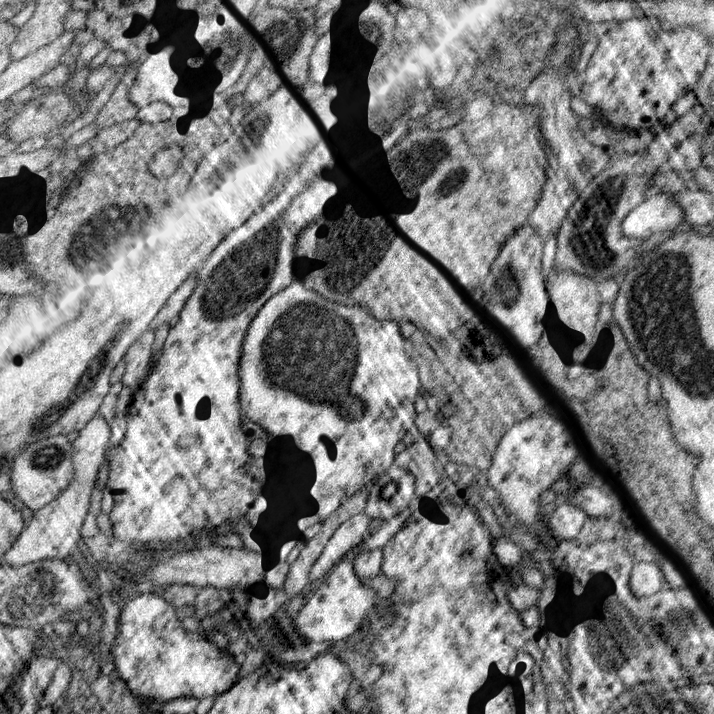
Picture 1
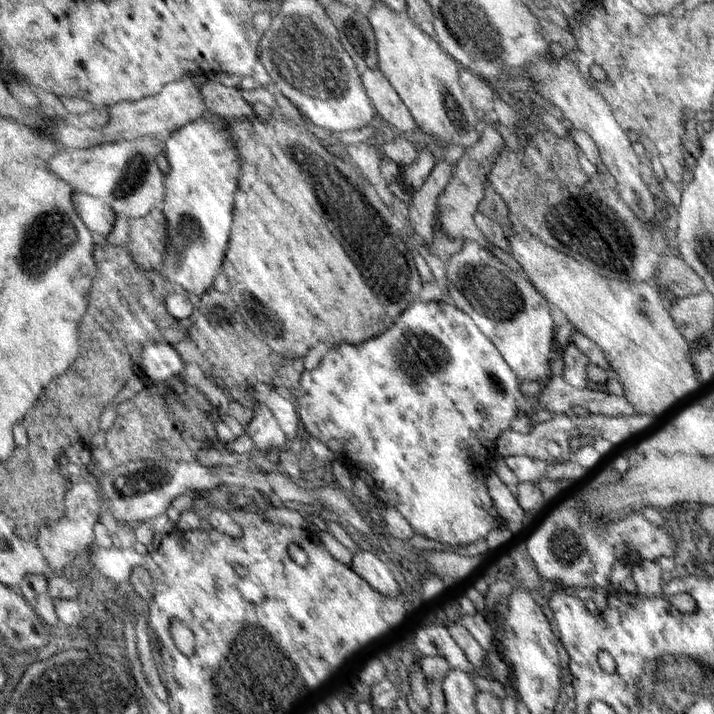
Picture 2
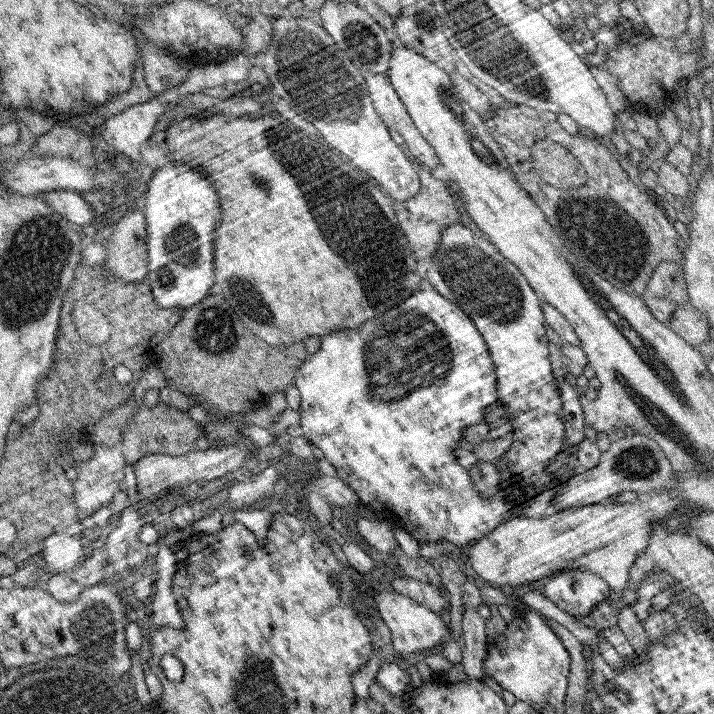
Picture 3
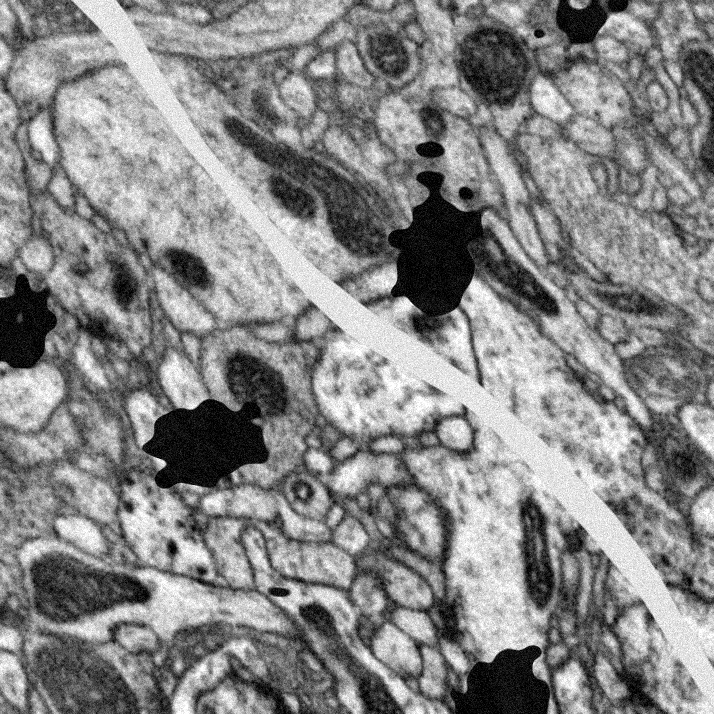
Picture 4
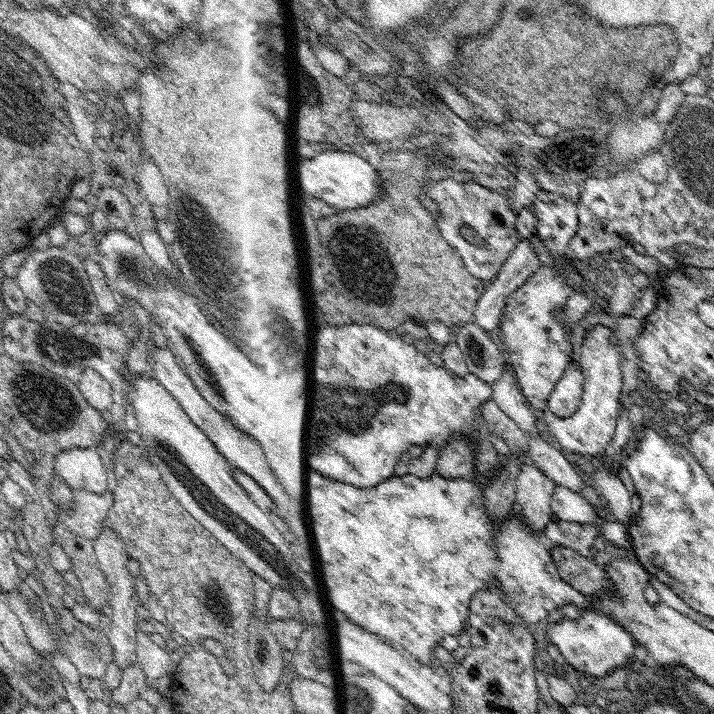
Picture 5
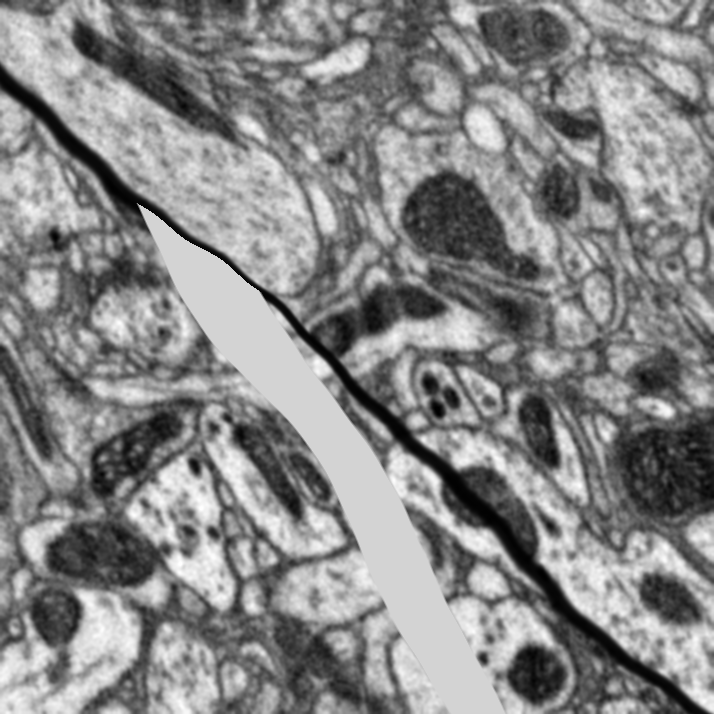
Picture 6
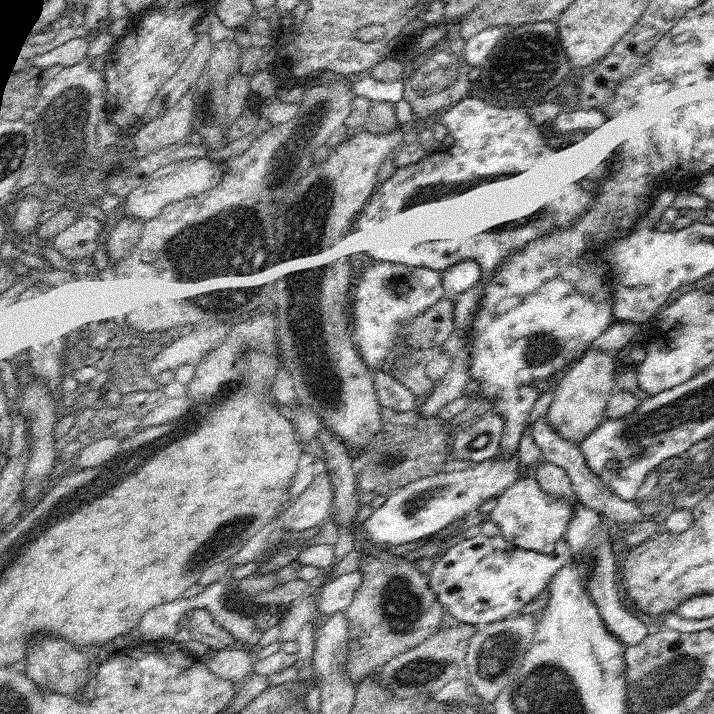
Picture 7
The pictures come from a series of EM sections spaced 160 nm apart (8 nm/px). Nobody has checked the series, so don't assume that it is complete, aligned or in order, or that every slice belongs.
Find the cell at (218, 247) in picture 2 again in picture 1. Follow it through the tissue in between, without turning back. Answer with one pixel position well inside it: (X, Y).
(513, 304)

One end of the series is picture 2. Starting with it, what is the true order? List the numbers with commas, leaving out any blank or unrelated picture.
2, 3, 1, 5, 4, 7, 6

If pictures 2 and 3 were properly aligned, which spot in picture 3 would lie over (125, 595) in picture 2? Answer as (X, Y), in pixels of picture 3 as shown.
(119, 588)

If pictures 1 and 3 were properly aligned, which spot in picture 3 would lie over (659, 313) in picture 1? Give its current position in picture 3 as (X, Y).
(31, 296)

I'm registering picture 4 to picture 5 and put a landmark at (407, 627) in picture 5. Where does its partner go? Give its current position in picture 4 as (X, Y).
(610, 466)

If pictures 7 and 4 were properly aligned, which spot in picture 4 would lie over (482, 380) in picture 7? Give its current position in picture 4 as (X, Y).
(372, 478)

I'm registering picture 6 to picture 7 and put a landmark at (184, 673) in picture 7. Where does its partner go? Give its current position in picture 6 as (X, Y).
(39, 220)

